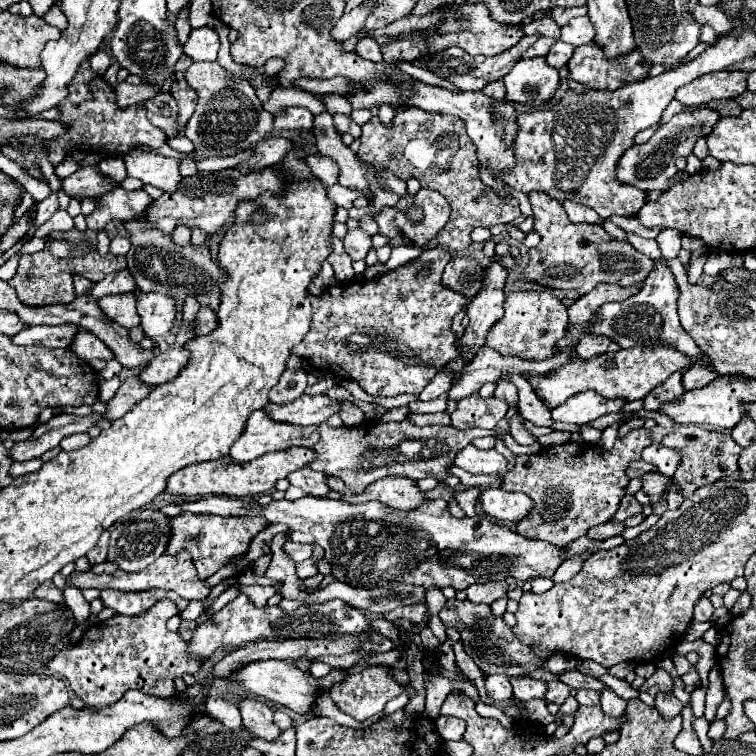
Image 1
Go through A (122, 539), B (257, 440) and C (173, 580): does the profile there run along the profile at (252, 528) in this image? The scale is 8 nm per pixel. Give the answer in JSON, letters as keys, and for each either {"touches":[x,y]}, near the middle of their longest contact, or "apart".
{"A":{"touches":[169,536]},"B":"apart","C":{"touches":[191,560]}}

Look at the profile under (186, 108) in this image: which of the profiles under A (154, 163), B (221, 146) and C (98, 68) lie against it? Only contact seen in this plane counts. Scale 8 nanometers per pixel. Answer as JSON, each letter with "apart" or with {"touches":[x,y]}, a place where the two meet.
{"A":"apart","B":{"touches":[195,103]},"C":"apart"}

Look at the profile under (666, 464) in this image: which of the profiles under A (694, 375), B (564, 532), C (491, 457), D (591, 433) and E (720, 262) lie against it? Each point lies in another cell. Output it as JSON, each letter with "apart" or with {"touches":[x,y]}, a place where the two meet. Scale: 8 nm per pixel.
{"A":"apart","B":{"touches":[643,449]},"C":"apart","D":"apart","E":"apart"}

